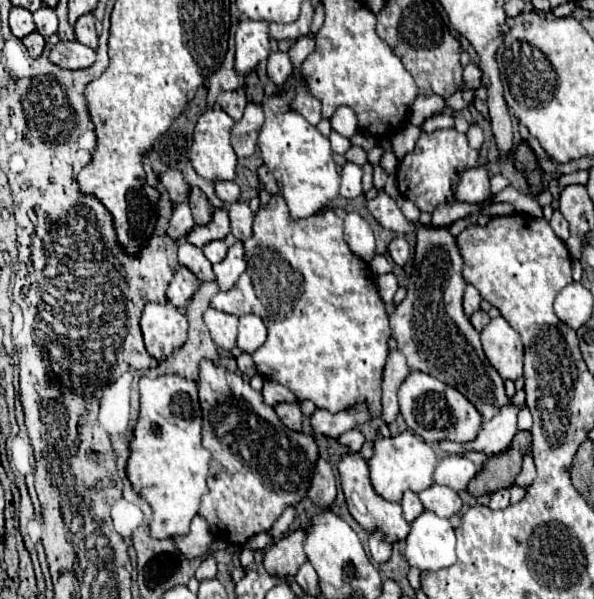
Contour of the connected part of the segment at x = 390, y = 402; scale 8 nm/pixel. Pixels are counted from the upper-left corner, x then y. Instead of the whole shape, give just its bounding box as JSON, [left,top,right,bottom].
[383,349,411,423]

